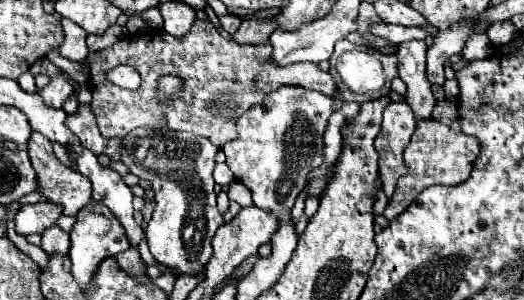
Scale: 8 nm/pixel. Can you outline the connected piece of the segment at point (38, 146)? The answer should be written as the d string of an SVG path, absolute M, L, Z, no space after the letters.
M33 131L31 137L29 137L29 157L31 157L33 169L37 171L37 181L39 181L39 189L43 193L43 197L53 201L53 203L61 203L65 215L75 215L81 207L85 207L89 203L91 181L85 179L83 175L79 175L77 171L61 165L59 159L55 157L55 153L53 153L51 141L45 135L41 135L39 131Z

